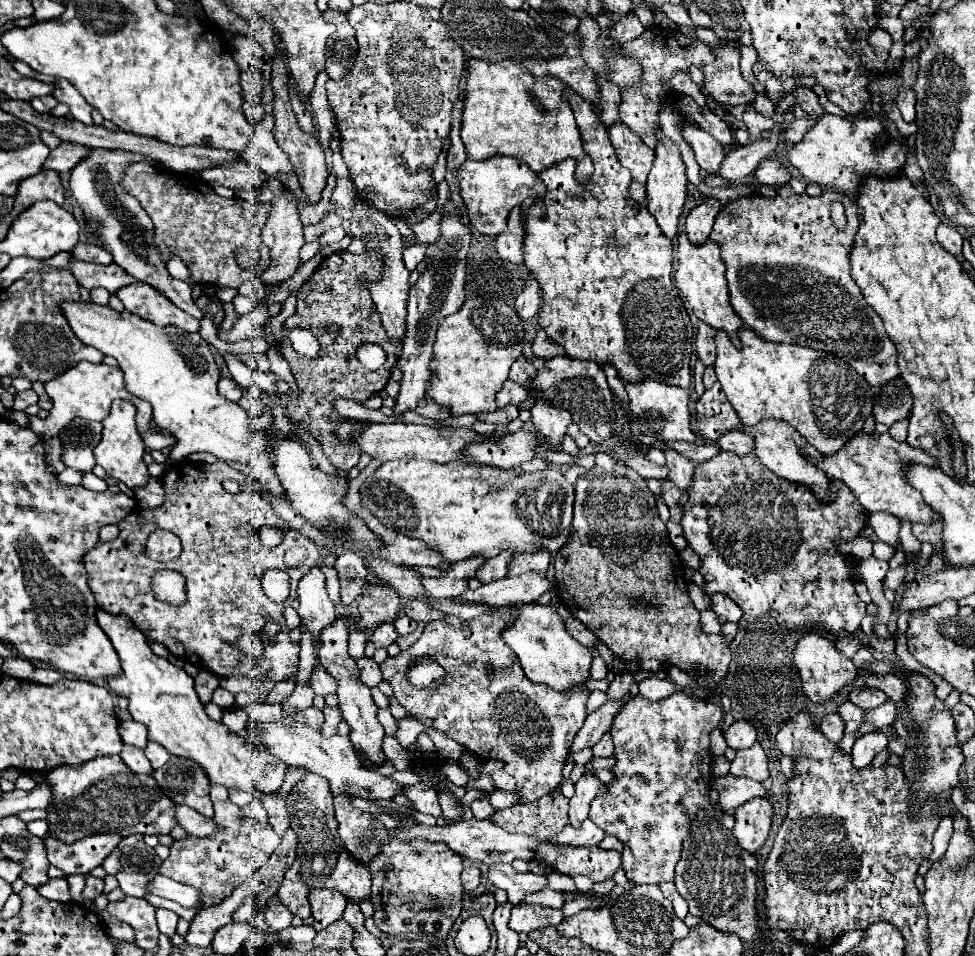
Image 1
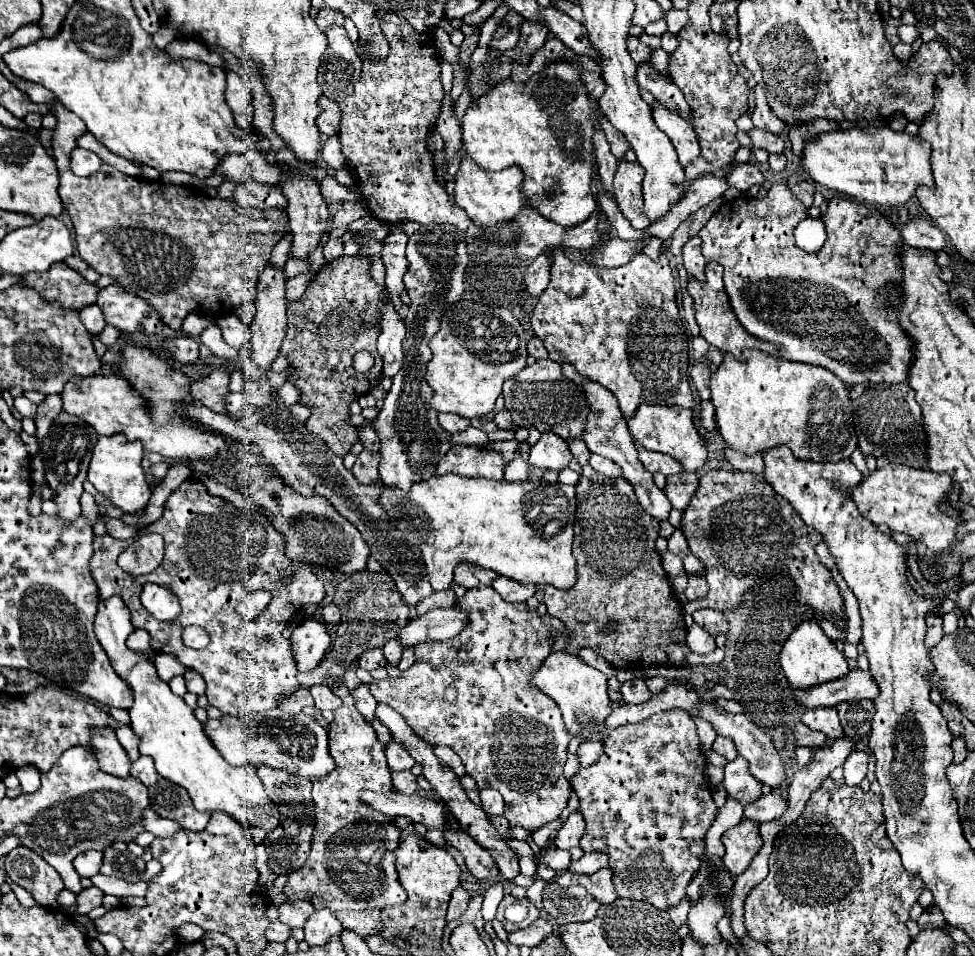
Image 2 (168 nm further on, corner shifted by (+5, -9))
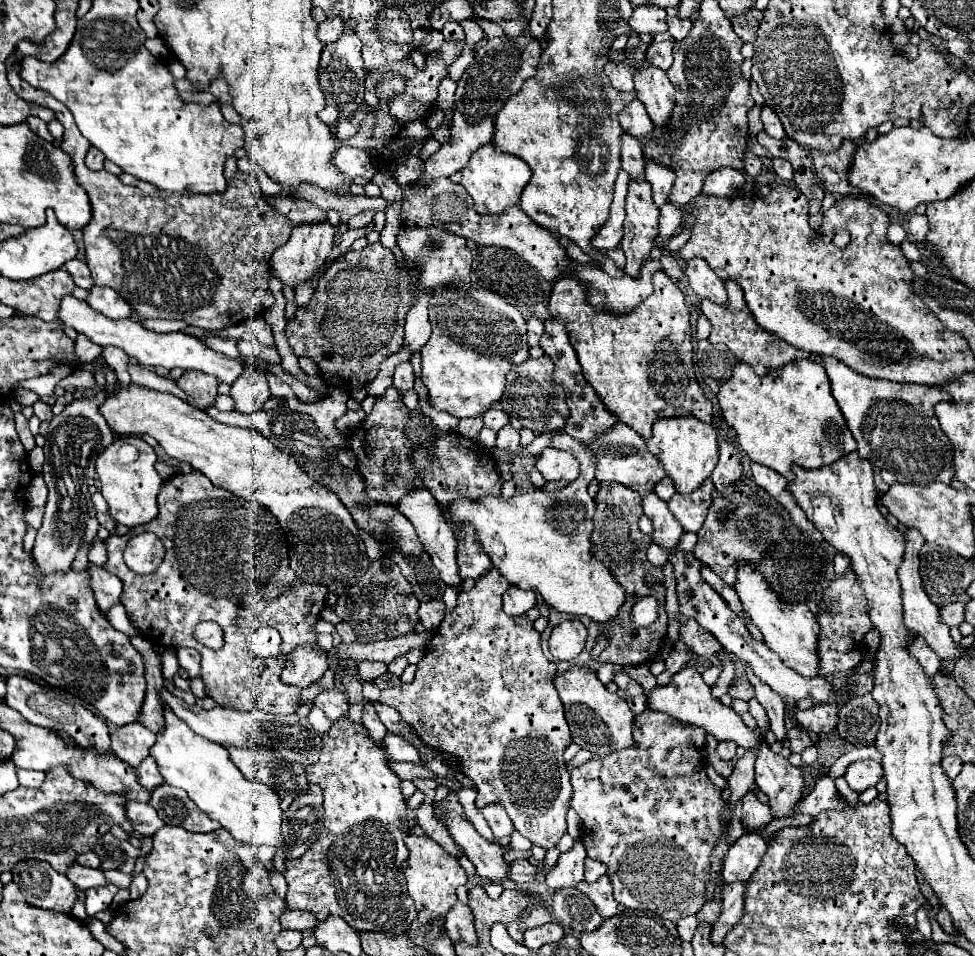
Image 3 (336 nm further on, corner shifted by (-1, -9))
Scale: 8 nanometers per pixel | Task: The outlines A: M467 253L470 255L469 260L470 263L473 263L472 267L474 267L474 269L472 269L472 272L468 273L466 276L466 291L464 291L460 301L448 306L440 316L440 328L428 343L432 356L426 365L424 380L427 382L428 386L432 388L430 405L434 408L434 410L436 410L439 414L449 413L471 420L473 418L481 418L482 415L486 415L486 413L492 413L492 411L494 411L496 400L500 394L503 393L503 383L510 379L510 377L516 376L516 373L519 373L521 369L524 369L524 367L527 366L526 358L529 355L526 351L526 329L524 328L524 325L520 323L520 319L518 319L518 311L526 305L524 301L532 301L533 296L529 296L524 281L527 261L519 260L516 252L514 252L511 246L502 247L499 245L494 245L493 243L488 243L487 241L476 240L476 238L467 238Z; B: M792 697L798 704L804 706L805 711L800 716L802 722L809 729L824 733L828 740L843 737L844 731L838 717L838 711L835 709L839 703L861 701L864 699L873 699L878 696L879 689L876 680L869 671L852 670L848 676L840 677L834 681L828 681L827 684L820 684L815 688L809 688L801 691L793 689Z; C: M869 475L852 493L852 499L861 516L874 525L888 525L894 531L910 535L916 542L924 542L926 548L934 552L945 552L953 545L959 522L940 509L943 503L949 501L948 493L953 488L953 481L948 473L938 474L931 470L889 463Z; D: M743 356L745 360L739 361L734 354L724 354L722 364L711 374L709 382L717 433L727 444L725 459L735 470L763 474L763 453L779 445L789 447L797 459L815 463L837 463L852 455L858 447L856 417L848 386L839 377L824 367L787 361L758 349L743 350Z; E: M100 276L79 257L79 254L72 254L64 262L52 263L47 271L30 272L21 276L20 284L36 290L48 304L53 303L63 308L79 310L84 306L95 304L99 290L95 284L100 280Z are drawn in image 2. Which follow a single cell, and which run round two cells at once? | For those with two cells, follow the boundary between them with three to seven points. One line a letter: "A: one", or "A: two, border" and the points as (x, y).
A: one
B: two, border (835, 707), (818, 706), (806, 709)
C: one
D: two, border (727, 447), (730, 446), (745, 454), (756, 452), (762, 454)
E: two, border (63, 263), (79, 274), (94, 284)

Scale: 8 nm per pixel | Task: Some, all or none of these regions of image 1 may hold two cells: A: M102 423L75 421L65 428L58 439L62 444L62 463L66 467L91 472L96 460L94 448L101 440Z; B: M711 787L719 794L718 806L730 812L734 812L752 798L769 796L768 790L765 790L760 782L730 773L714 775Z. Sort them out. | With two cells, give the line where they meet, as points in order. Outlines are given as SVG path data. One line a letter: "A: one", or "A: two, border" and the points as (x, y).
A: one
B: one

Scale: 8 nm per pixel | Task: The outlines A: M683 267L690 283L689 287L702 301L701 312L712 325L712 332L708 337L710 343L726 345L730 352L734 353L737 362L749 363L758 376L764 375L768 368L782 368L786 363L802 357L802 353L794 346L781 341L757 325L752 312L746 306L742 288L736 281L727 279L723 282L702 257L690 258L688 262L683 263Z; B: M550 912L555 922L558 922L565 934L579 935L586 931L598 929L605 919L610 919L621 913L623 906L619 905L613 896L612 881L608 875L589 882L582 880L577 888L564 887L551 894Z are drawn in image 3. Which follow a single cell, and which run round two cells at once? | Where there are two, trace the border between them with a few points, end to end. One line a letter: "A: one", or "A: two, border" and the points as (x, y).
A: two, border (724, 282), (723, 287), (726, 291), (725, 303), (715, 302), (707, 298), (701, 299)
B: two, border (576, 888), (590, 899), (604, 920)

